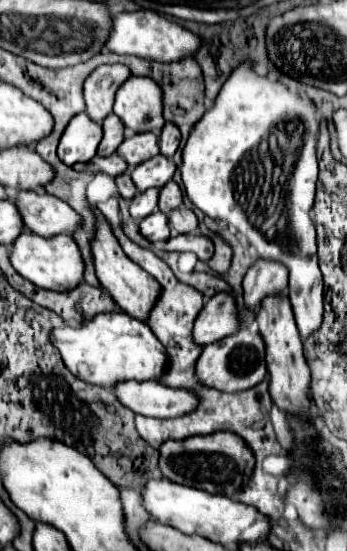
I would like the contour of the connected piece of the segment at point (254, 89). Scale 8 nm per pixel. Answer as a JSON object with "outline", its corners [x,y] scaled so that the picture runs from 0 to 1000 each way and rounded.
{"outline":[[[715,114],[692,118],[686,125],[669,129],[663,143],[646,151],[640,165],[628,169],[617,194],[605,201],[588,205],[588,212],[565,223],[565,230],[553,234],[530,270],[524,270],[524,332],[536,343],[542,361],[599,394],[622,397],[622,401],[646,401],[657,412],[680,416],[686,423],[697,423],[697,430],[715,437],[715,445],[726,445],[744,459],[744,470],[767,470],[767,474],[801,474],[813,481],[824,481],[830,495],[836,495],[836,510],[830,510],[830,543],[841,550],[847,561],[847,575],[853,575],[853,590],[865,601],[865,612],[882,615],[905,597],[916,597],[916,590],[928,586],[928,495],[916,485],[916,448],[911,448],[911,412],[905,401],[893,397],[893,379],[905,372],[905,350],[911,350],[911,321],[916,321],[916,296],[911,296],[911,252],[893,252],[893,183],[859,183],[813,151],[778,147],[772,140],[749,140],[738,136]]]}

